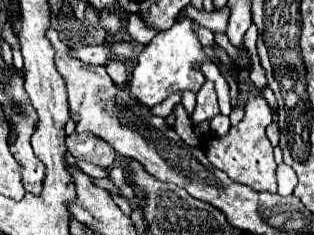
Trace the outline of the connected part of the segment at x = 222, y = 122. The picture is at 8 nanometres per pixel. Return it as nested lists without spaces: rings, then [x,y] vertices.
[[[215,115],[211,121],[209,121],[209,127],[211,127],[211,135],[225,135],[229,131],[229,117],[225,115]]]

